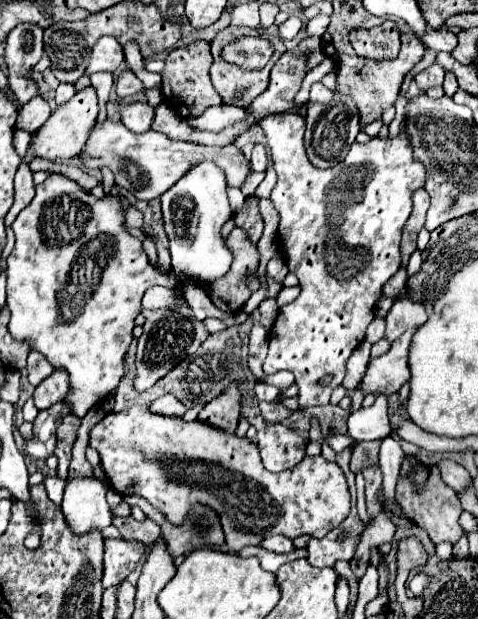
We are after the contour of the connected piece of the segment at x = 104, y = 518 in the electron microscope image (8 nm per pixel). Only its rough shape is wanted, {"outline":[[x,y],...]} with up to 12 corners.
{"outline":[[67,479],[63,515],[73,535],[111,525],[107,485]]}

